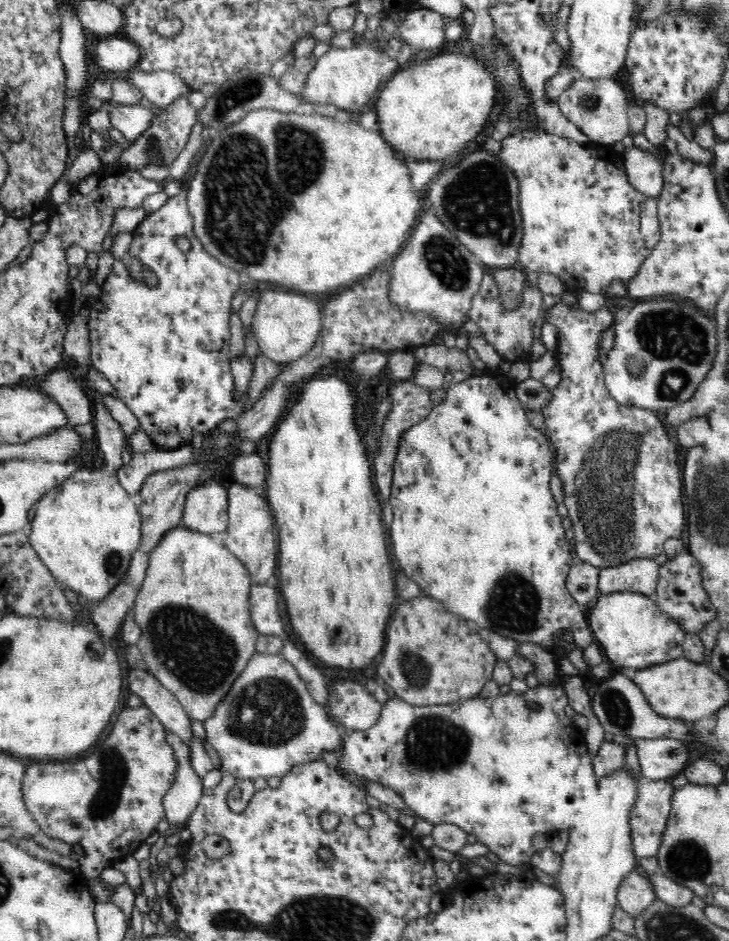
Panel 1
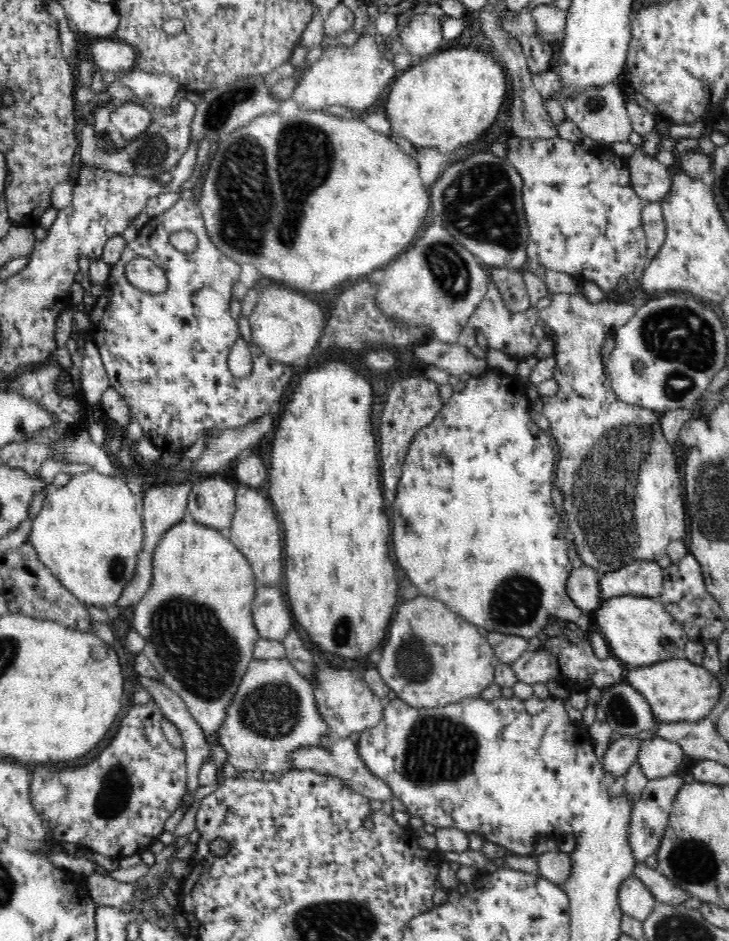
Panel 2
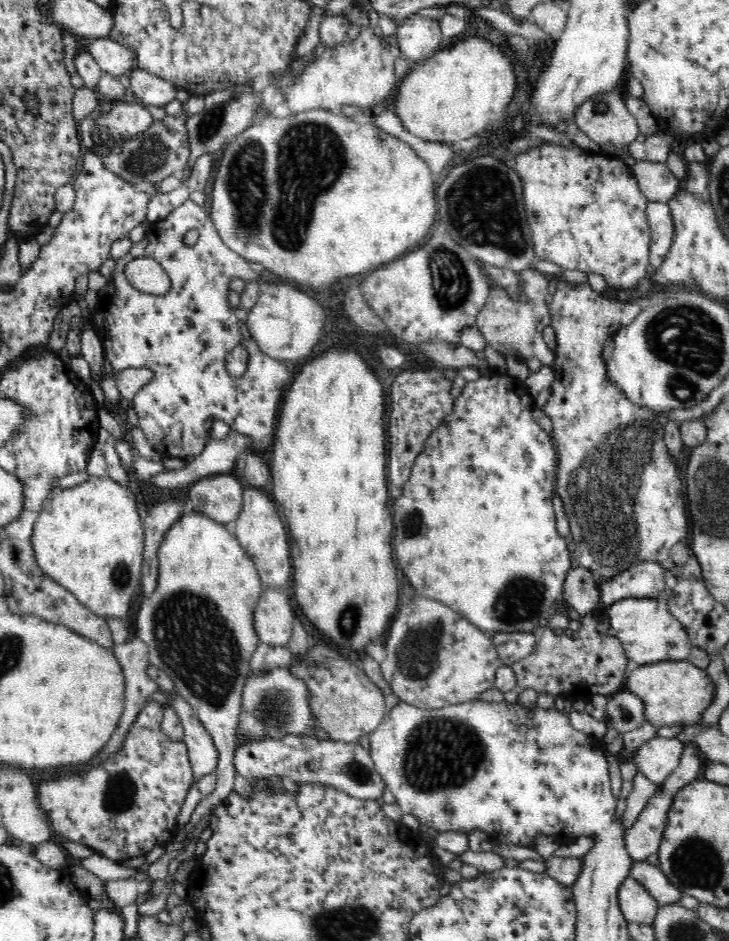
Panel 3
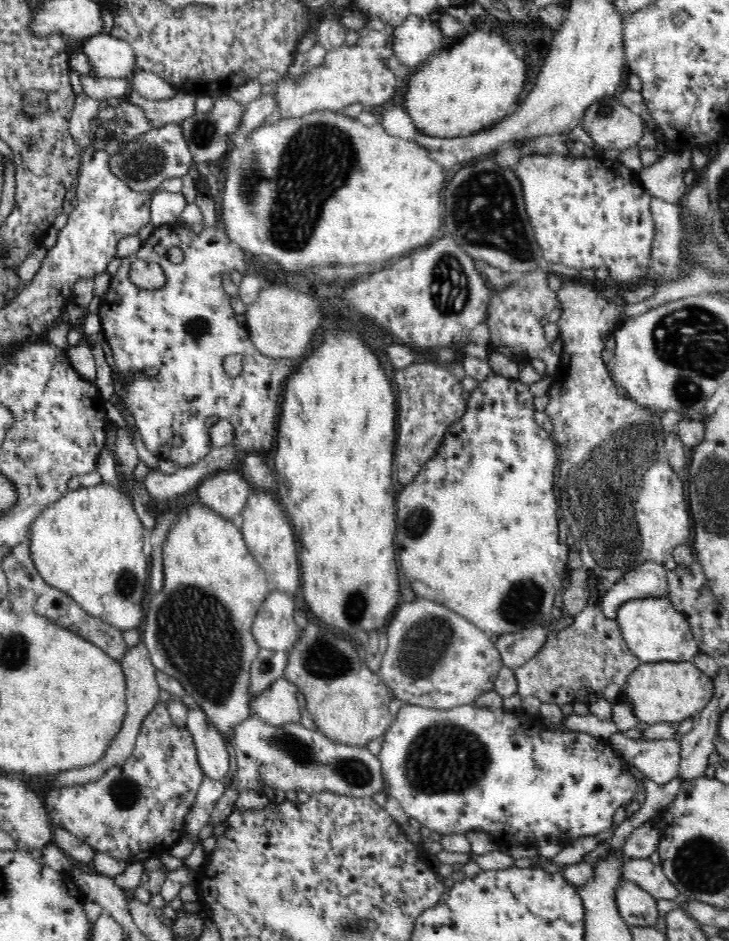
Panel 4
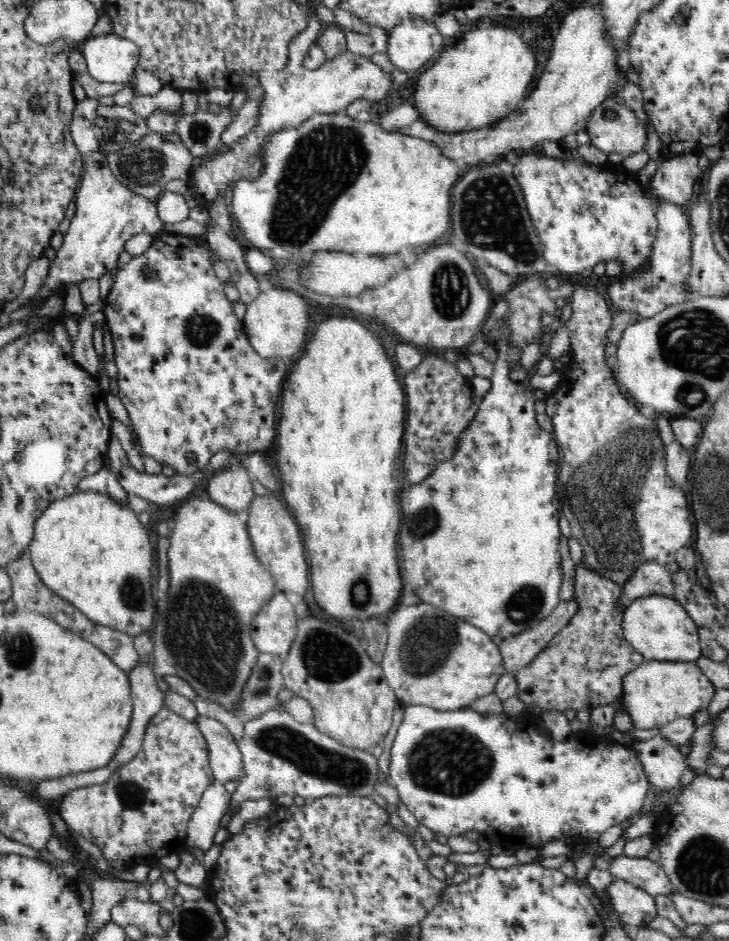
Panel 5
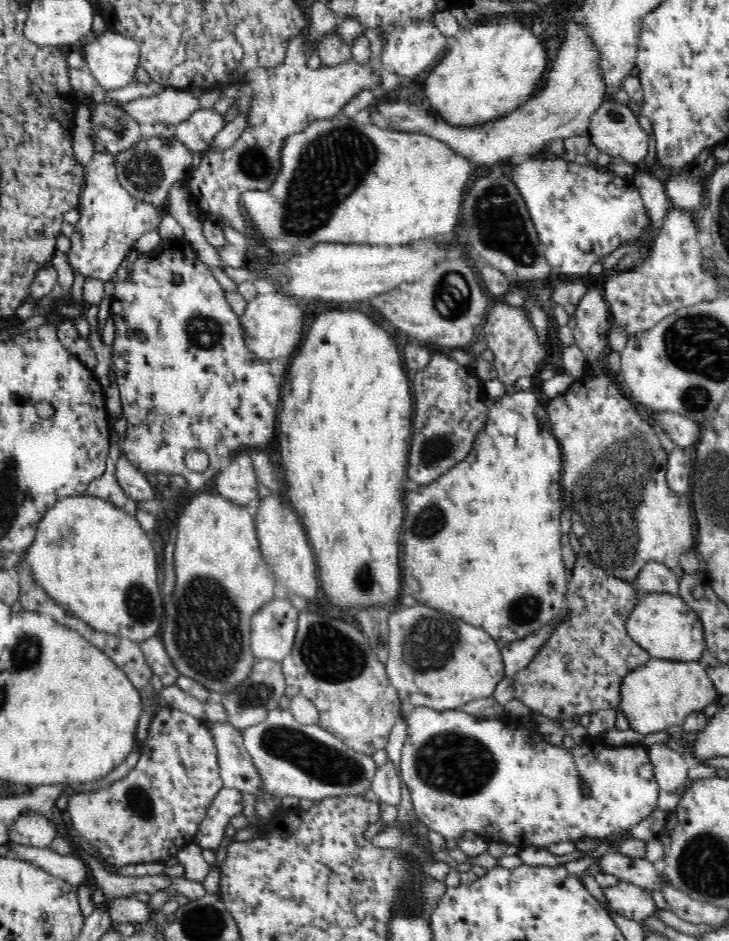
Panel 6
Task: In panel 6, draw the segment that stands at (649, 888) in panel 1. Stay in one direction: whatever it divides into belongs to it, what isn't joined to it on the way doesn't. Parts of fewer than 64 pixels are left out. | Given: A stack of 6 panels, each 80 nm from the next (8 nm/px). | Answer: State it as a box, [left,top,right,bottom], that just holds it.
[603,881,657,924]

